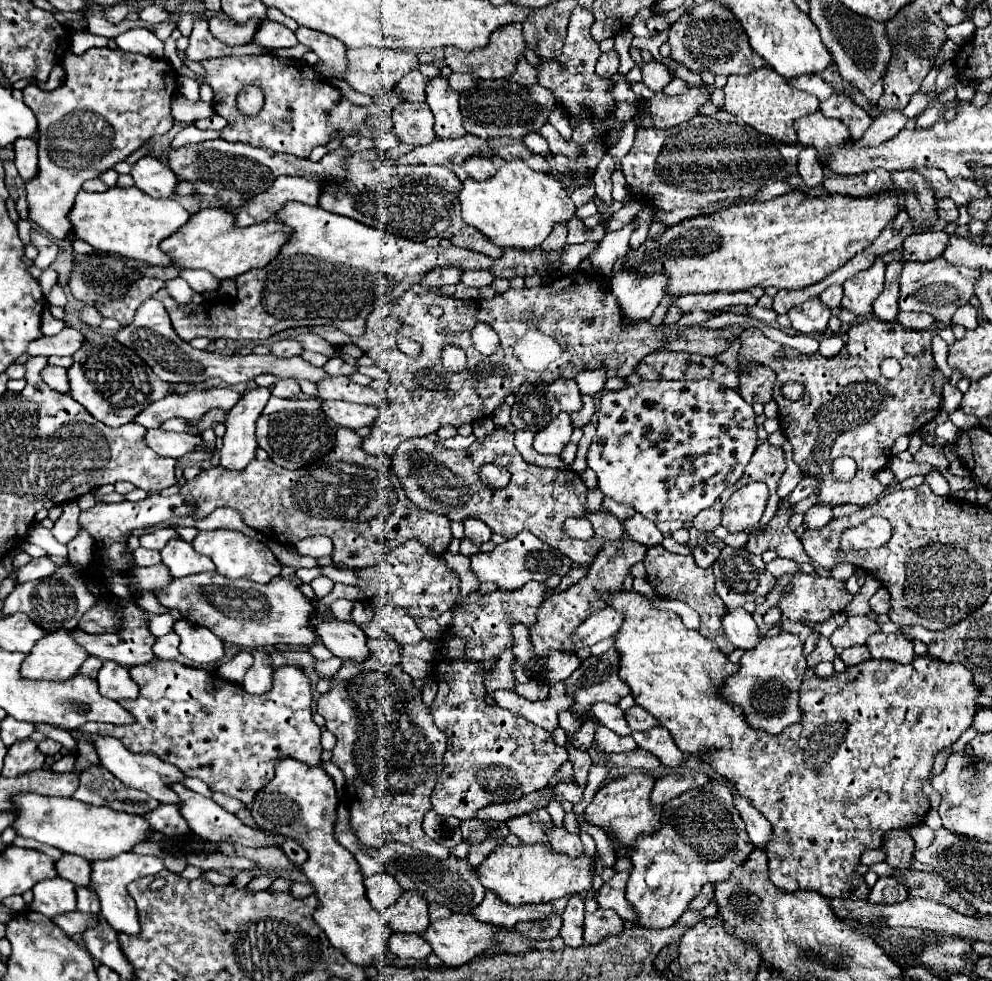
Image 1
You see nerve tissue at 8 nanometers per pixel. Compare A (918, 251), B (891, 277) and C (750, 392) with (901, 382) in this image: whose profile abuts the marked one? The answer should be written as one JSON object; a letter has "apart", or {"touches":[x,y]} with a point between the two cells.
{"A":"apart","B":{"touches":[883,319]},"C":{"touches":[768,367]}}

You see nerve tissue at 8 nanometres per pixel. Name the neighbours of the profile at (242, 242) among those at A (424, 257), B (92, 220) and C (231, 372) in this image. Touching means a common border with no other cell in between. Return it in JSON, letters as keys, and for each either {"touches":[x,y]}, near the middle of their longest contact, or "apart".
{"A":{"touches":[278,252]},"B":{"touches":[168,237]},"C":"apart"}

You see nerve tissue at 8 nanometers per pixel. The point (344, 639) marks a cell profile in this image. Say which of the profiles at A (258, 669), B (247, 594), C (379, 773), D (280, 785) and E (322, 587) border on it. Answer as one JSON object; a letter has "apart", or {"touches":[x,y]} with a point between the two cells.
{"A":"apart","B":{"touches":[315,629]},"C":{"touches":[364,660]},"D":"apart","E":"apart"}

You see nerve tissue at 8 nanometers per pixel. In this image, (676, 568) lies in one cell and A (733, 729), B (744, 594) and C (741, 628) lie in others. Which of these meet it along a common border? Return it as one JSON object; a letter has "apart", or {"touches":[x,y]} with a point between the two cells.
{"A":{"touches":[714,641]},"B":{"touches":[716,590]},"C":{"touches":[724,631]}}

